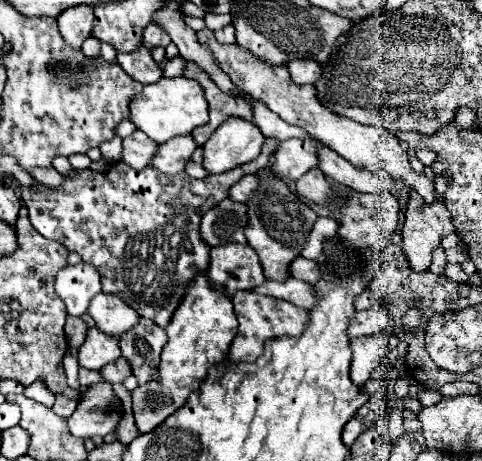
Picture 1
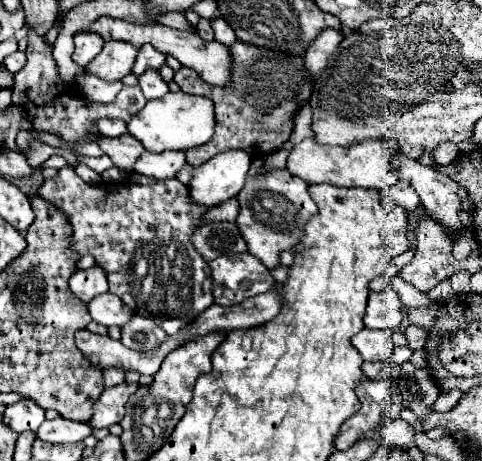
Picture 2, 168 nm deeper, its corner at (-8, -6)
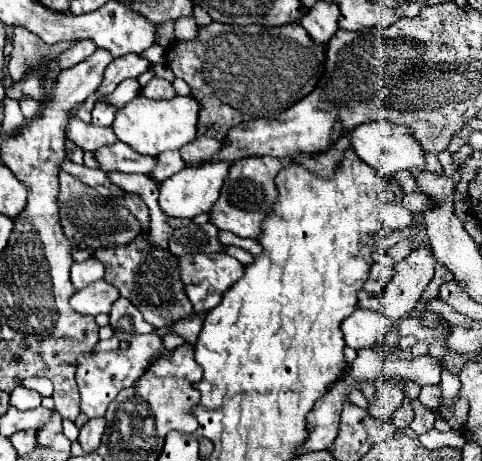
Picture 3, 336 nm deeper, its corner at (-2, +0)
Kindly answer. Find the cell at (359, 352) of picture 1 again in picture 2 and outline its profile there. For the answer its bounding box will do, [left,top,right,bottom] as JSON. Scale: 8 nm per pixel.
[352,328,394,360]

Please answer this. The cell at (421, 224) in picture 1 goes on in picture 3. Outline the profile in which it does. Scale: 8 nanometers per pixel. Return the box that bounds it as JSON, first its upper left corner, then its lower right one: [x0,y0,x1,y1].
[382,244,436,320]

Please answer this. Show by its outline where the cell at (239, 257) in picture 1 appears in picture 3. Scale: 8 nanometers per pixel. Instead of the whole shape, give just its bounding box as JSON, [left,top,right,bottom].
[180,254,244,310]

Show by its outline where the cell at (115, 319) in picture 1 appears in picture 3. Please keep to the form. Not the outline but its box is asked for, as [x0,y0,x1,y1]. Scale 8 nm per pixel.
[70,280,120,316]

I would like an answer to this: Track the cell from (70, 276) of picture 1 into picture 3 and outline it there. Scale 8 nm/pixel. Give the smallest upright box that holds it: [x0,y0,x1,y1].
[70,258,104,290]

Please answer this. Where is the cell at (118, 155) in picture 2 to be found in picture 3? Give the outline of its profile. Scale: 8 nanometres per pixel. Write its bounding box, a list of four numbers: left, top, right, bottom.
[66,120,118,152]

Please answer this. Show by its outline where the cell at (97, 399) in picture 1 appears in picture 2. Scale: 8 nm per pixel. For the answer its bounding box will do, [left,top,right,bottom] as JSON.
[36,418,92,444]

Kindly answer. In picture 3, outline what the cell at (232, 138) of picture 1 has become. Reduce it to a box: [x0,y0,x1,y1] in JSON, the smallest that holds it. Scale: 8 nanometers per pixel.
[160,164,230,218]

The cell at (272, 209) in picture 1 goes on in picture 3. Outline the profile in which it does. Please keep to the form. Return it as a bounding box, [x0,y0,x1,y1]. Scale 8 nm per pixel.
[210,156,284,238]

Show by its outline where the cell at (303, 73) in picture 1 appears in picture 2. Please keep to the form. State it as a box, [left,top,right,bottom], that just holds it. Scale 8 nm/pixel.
[304,28,344,76]

